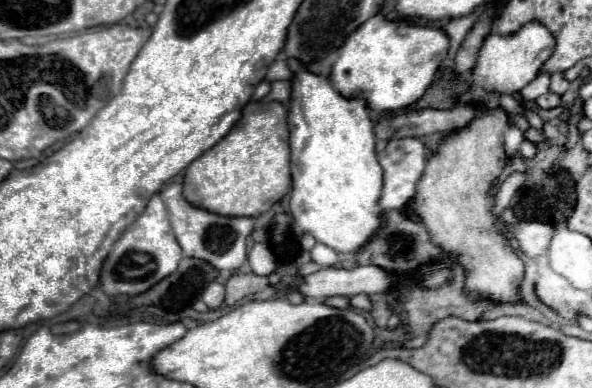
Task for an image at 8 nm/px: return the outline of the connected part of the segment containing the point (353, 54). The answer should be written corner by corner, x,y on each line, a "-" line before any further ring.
372,16
346,36
338,60
332,64
330,80
334,88
350,98
360,96
372,110
398,110
422,98
440,62
448,56
450,38
440,28
424,28
404,20

